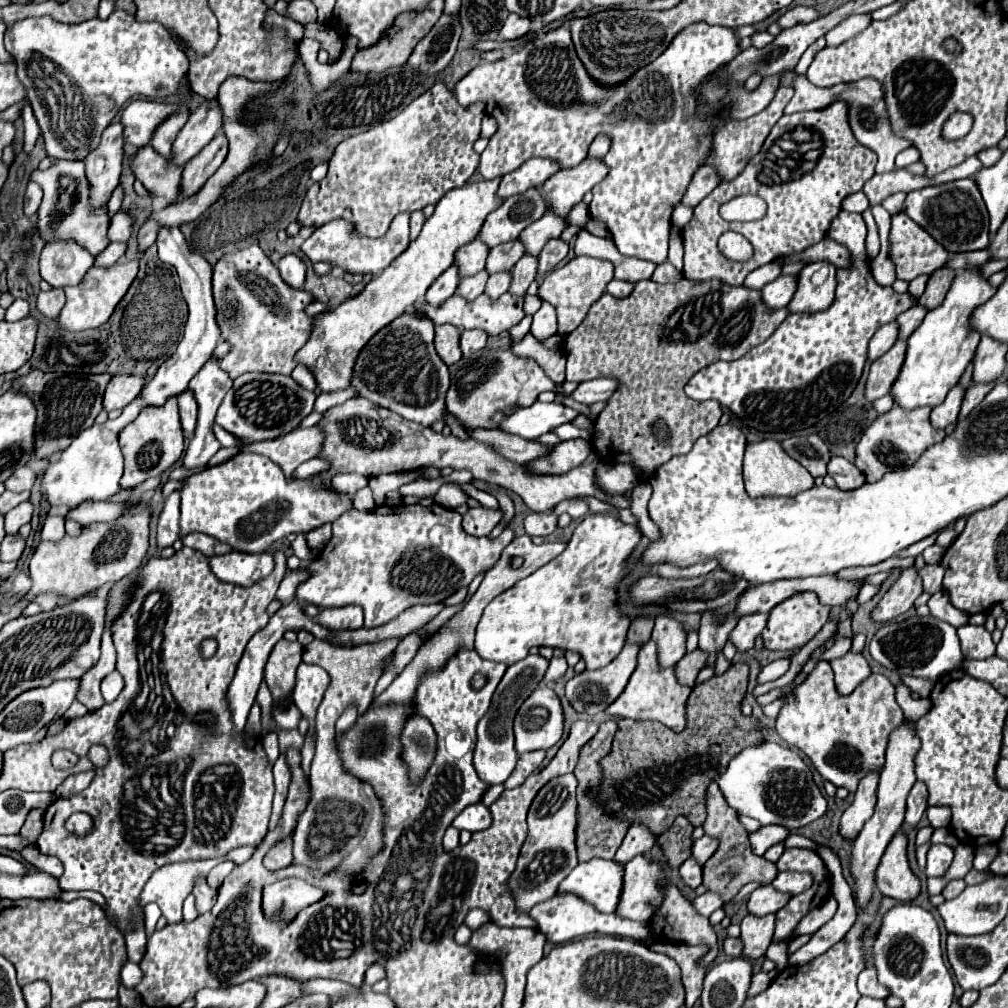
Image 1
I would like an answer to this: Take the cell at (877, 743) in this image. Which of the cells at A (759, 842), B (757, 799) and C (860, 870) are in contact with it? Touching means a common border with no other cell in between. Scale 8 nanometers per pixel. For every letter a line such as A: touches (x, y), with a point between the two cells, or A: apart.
A: apart
B: touches (790, 746)
C: touches (887, 745)

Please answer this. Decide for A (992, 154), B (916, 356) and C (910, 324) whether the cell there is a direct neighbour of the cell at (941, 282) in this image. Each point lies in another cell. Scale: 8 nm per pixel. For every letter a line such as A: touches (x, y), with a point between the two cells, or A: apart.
A: apart
B: touches (945, 295)
C: touches (922, 305)

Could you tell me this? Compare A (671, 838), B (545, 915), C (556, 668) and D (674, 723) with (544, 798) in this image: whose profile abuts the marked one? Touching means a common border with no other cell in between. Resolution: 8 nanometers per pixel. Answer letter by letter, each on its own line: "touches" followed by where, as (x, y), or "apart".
A: apart
B: touches (541, 901)
C: apart
D: apart

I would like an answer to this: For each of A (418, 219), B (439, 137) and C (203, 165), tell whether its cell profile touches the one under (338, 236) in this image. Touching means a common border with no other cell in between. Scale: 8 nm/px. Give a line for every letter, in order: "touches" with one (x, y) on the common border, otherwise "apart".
A: touches (409, 227)
B: touches (356, 228)
C: apart

